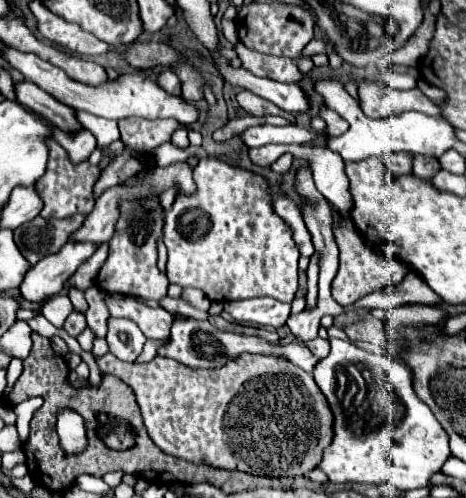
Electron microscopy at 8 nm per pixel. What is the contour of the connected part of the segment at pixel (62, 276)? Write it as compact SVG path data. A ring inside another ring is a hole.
M67 242L57 254L45 256L37 262L23 278L19 290L21 298L27 302L43 302L63 290L63 282L77 270L77 266L87 260L97 246L93 244L71 244Z

